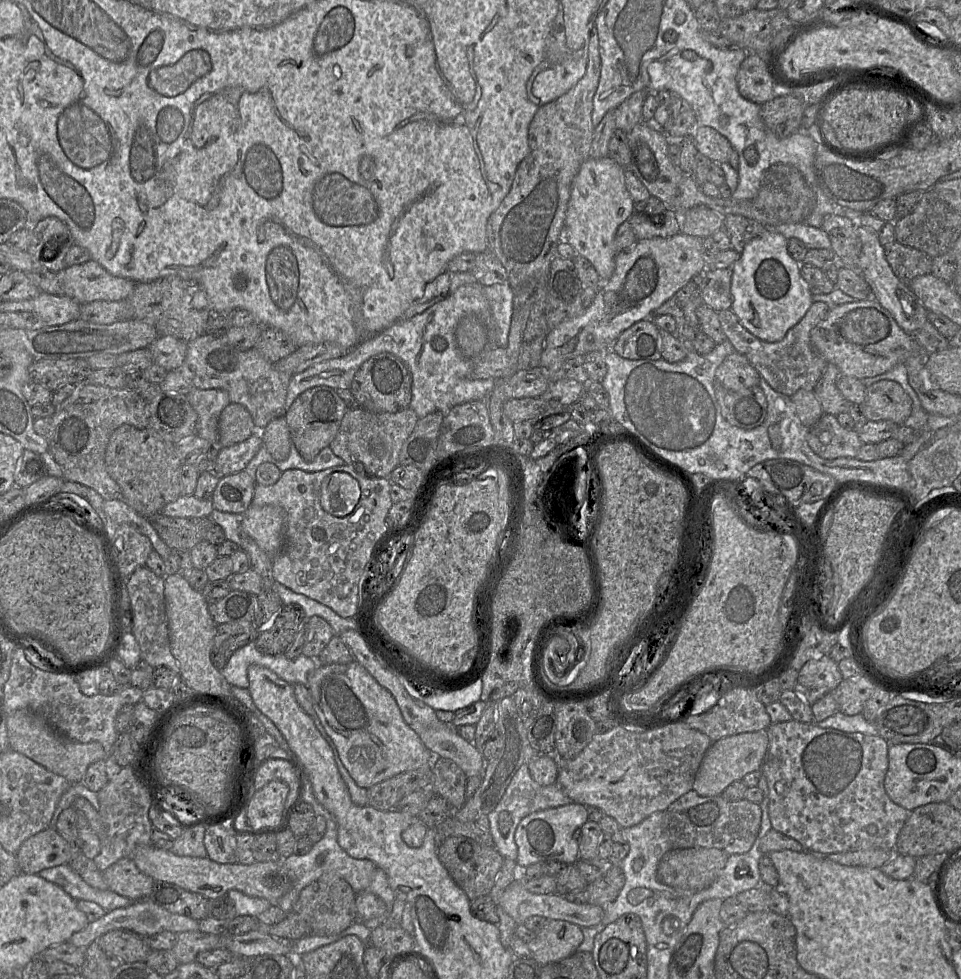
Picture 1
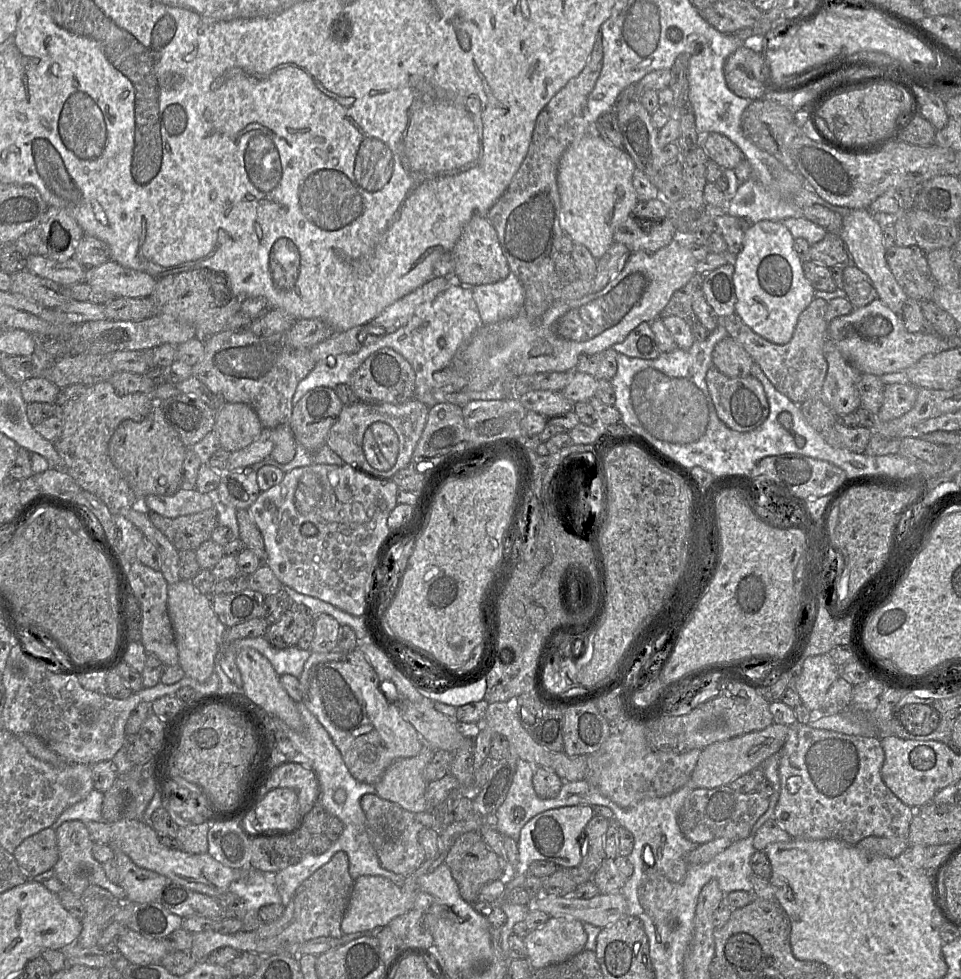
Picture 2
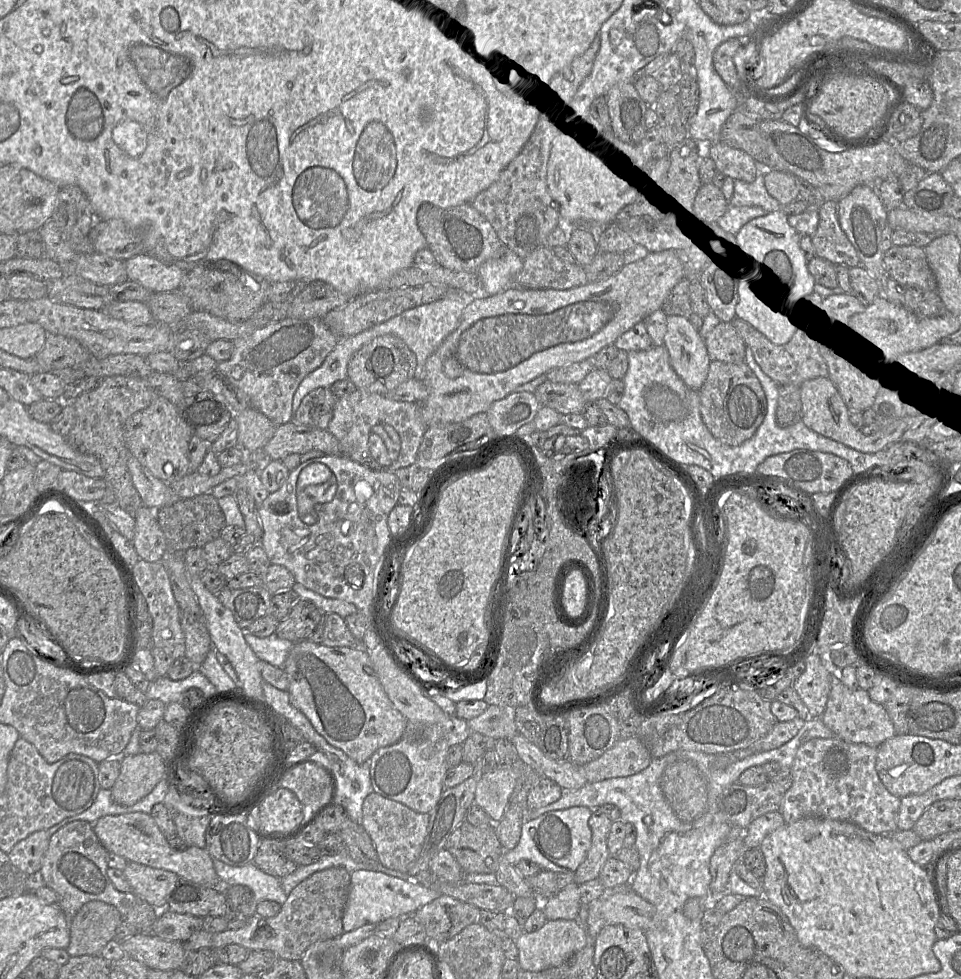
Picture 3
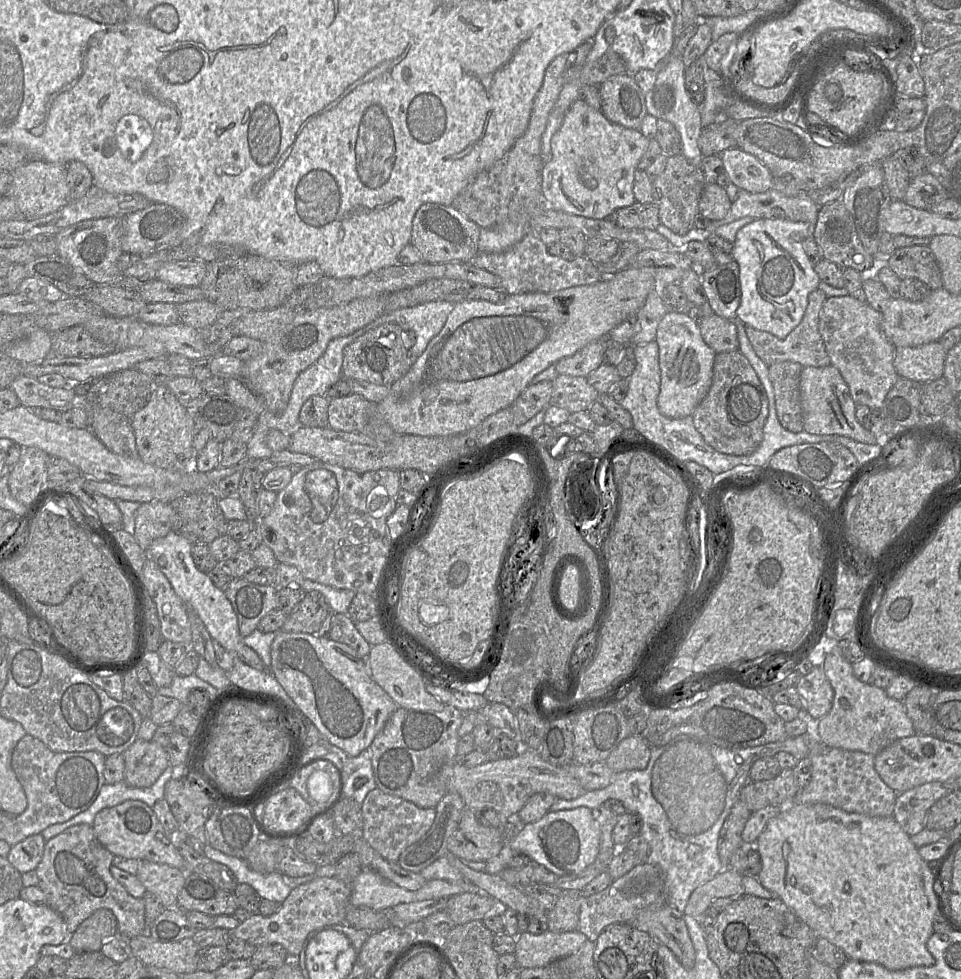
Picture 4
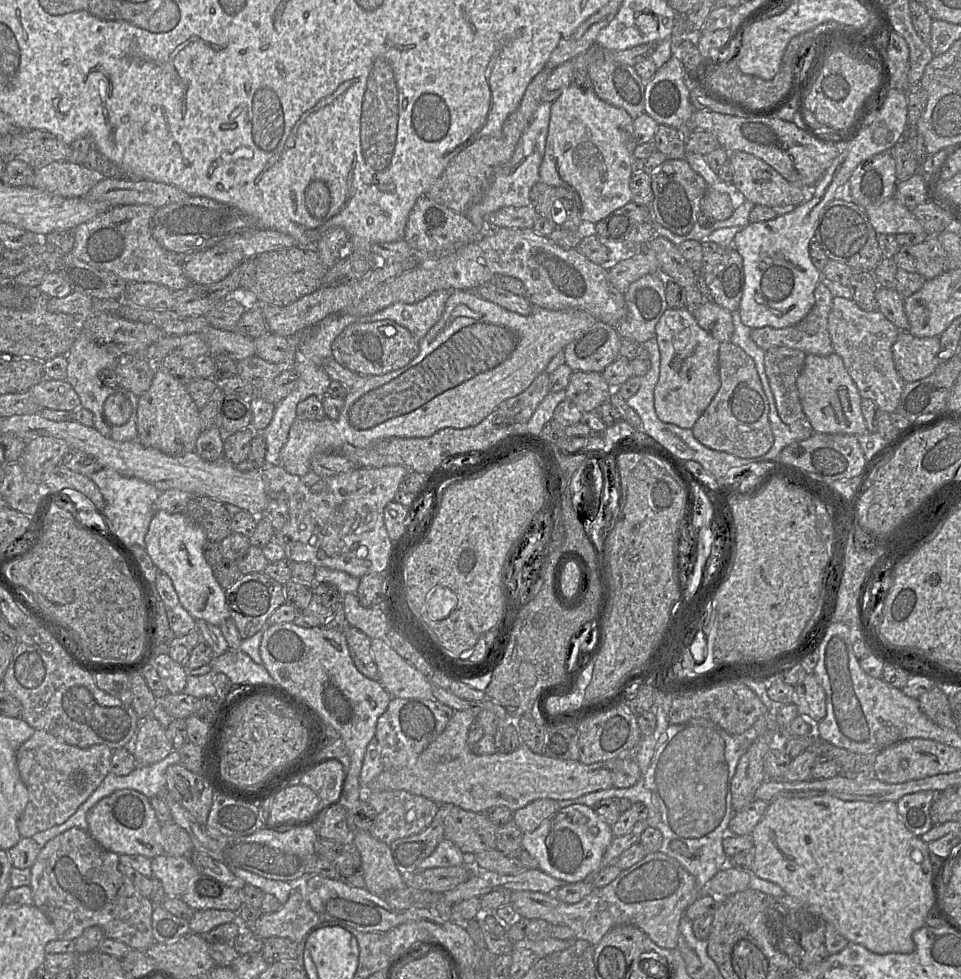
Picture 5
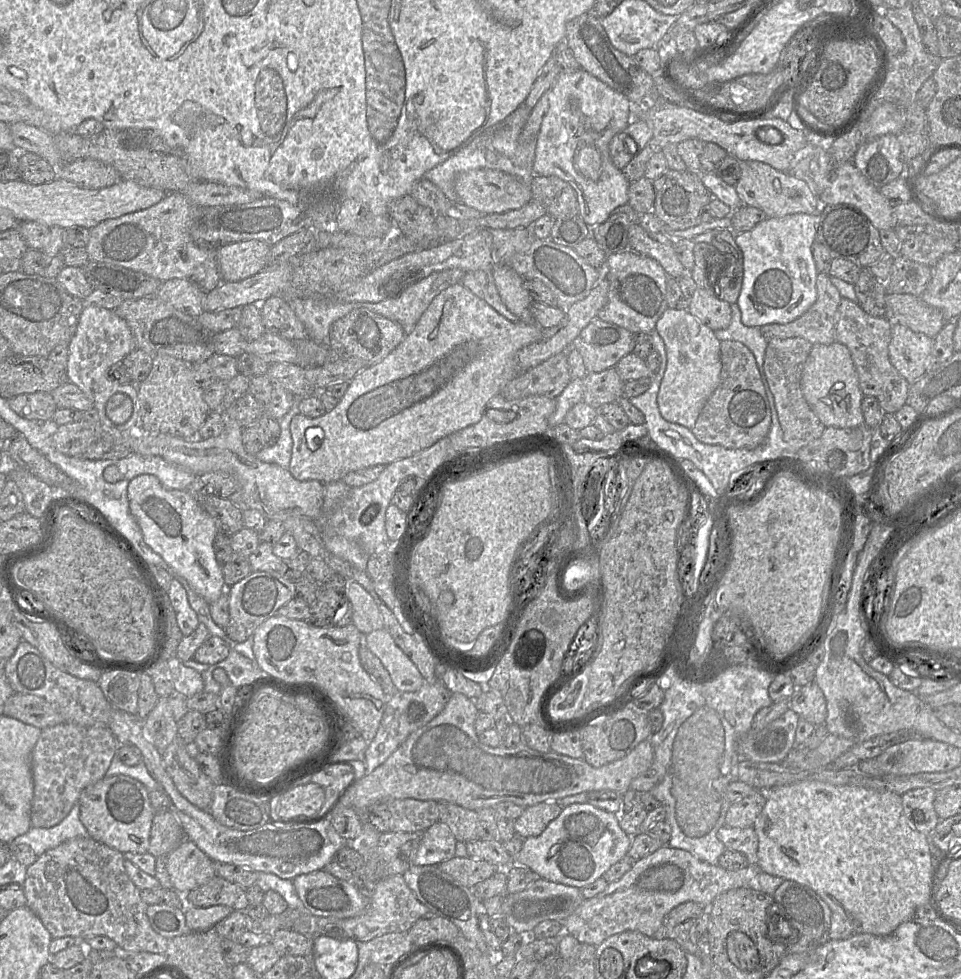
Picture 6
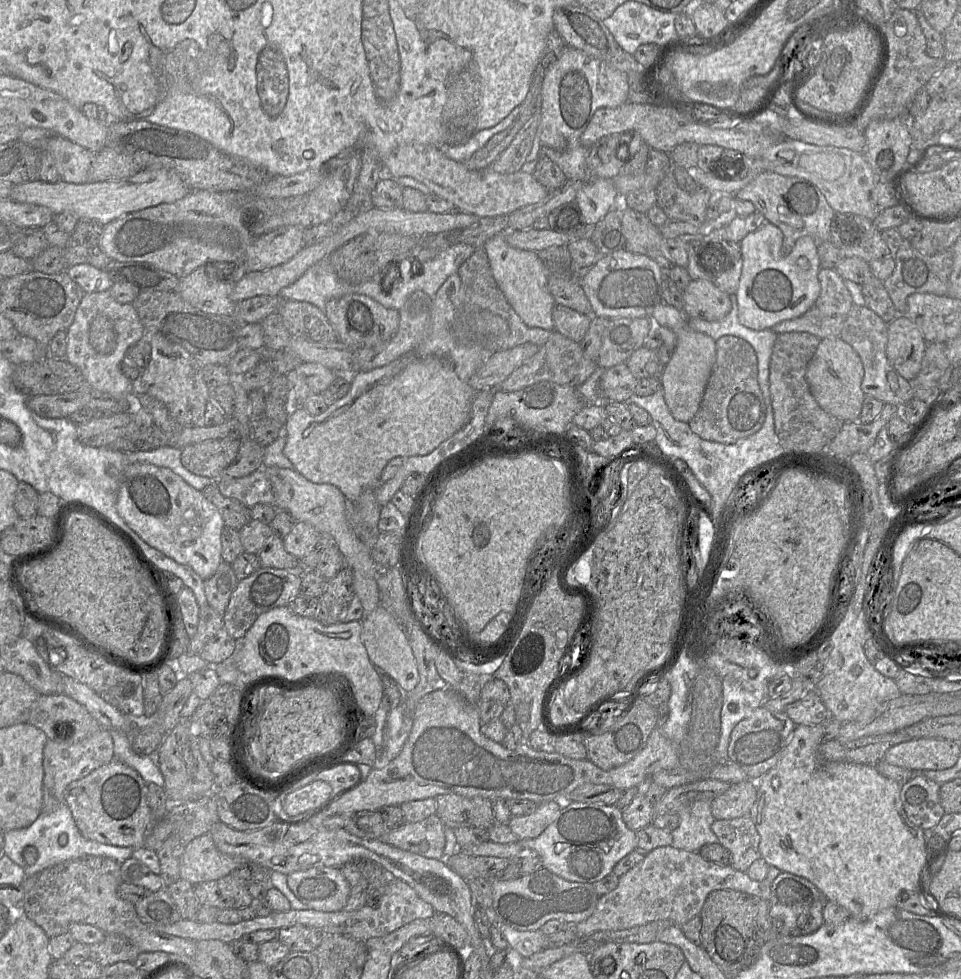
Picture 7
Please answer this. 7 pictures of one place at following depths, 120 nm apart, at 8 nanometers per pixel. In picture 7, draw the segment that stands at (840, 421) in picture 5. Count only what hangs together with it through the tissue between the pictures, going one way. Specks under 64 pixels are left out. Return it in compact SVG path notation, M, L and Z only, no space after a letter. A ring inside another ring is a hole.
M838 337L821 339L807 365L806 381L818 405L828 414L844 421L857 421L862 410L865 393L861 389L864 367L858 353Z

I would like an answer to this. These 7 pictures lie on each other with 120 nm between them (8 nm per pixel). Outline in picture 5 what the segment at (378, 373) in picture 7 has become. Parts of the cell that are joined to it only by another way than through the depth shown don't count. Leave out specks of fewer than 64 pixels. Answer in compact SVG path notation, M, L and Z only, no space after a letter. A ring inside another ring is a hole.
M455 290L446 302L441 319L419 342L419 354L407 366L382 376L365 377L361 386L349 390L348 394L344 398L345 404L343 410L335 420L329 419L328 417L325 417L321 421L310 421L300 418L295 419L290 428L288 439L280 452L281 465L289 474L302 477L311 470L311 458L317 453L336 453L345 445L352 445L356 448L368 448L387 438L426 438L445 428L463 429L476 426L492 413L500 403L525 391L532 384L535 378L545 371L551 359L558 352L564 350L565 347L579 334L586 331L596 322L596 318L590 313L579 309L548 310L534 307L533 312L530 315L523 316L508 311L493 302L480 298L474 291Z

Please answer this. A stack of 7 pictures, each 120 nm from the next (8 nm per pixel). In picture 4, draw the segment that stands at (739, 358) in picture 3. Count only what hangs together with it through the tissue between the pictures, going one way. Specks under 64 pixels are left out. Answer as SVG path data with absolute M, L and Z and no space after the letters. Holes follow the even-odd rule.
M714 313L703 318L698 325L703 340L715 353L739 350L737 328L734 321Z

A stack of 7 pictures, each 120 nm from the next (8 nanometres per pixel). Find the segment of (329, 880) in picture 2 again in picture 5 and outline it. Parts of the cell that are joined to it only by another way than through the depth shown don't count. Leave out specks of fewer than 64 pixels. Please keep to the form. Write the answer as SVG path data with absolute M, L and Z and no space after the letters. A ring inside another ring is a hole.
M294 889L279 910L263 913L250 928L244 928L263 940L285 937L300 943L306 934L320 923L319 915L312 909L299 889Z

